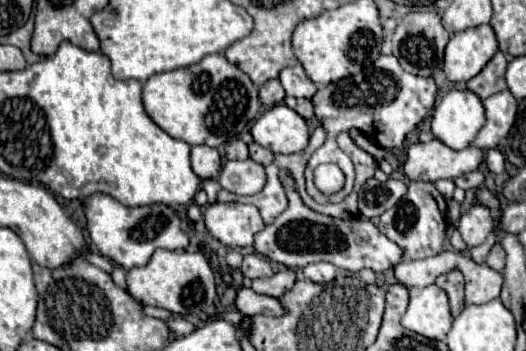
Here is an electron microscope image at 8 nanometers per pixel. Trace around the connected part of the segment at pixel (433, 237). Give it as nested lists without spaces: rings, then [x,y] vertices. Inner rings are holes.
[[[408,182],[408,192],[398,200],[396,206],[386,210],[378,218],[378,230],[402,248],[404,260],[428,258],[442,252],[448,230],[446,212],[448,212],[446,200],[432,182]]]

